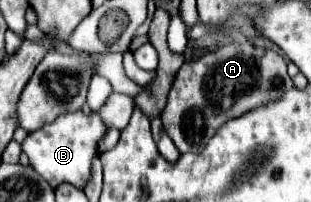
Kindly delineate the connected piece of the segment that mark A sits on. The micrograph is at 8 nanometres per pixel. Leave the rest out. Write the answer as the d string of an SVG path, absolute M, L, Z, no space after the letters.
M227 43L197 63L183 63L161 113L163 129L181 153L201 153L221 125L279 99L291 87L287 63L279 53L249 43Z

